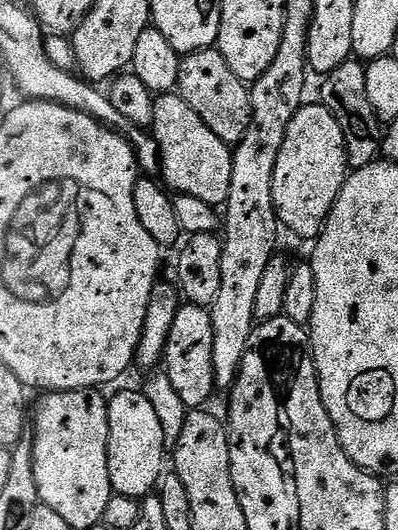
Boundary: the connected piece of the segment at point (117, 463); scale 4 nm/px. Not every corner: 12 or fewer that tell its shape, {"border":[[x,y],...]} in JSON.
{"border":[[145,392],[109,398],[108,475],[119,497],[145,499],[168,465]]}

